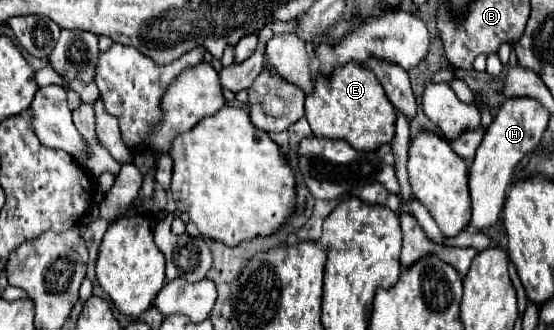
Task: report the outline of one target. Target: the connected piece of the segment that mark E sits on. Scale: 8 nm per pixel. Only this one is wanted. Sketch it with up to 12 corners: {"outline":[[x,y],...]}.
{"outline":[[348,63],[306,97],[314,137],[358,151],[392,141],[396,111]]}

